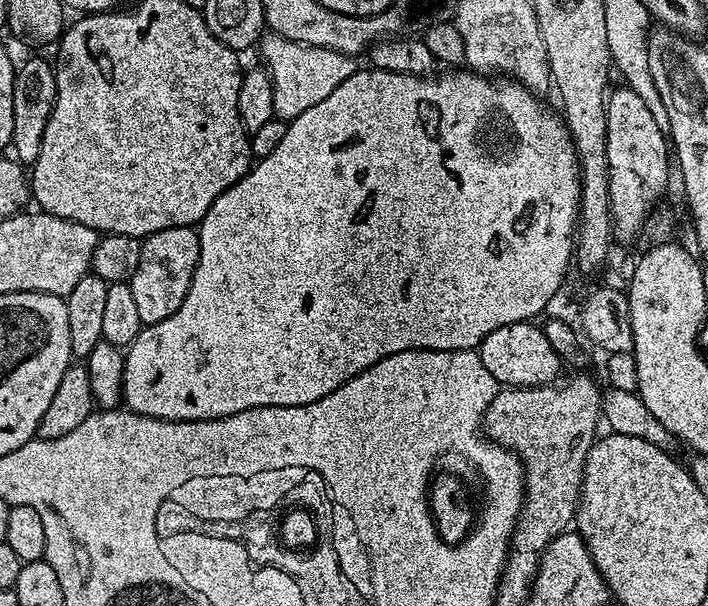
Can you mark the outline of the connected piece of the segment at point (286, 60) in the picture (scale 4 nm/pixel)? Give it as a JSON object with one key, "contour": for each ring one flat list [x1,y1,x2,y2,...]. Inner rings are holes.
{"contour":[[275,34,265,35,259,41,259,48,264,55,263,63,272,75,275,119,285,122,298,118,298,114,306,114,306,110,310,110,310,106,318,106,322,98,330,98,330,94,334,94,334,90,338,90,338,86,342,86,342,82,346,82,346,78,358,70,357,61,351,56,318,46,299,44]]}

